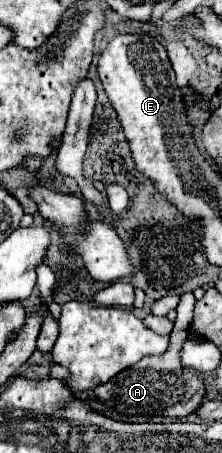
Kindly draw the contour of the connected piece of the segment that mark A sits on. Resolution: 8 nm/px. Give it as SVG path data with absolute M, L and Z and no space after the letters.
M186 293L180 297L180 303L176 307L178 317L174 321L174 329L170 333L170 347L160 357L144 357L134 367L128 367L120 371L114 379L110 379L104 385L98 385L94 389L94 395L98 401L102 401L108 409L116 411L120 415L120 421L130 423L142 423L148 421L148 417L162 415L162 417L186 417L204 399L204 381L200 373L194 373L192 369L186 369L180 365L180 349L182 343L188 337L188 325L192 321L192 309L194 309L194 295Z

